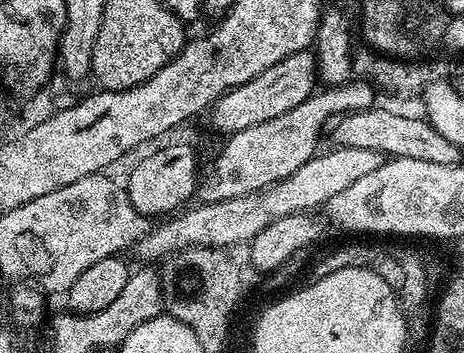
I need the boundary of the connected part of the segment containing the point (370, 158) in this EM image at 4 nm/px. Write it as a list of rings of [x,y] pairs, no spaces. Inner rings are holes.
[[[336,147],[331,150],[325,154],[315,154],[299,170],[295,170],[294,174],[261,192],[243,198],[220,200],[217,203],[198,203],[195,208],[184,209],[172,218],[164,219],[161,226],[152,227],[144,238],[134,244],[133,254],[136,254],[141,262],[153,264],[187,248],[208,247],[223,250],[246,245],[271,222],[290,216],[291,213],[309,212],[317,206],[326,205],[335,194],[378,170],[387,159],[384,152],[359,147]]]

